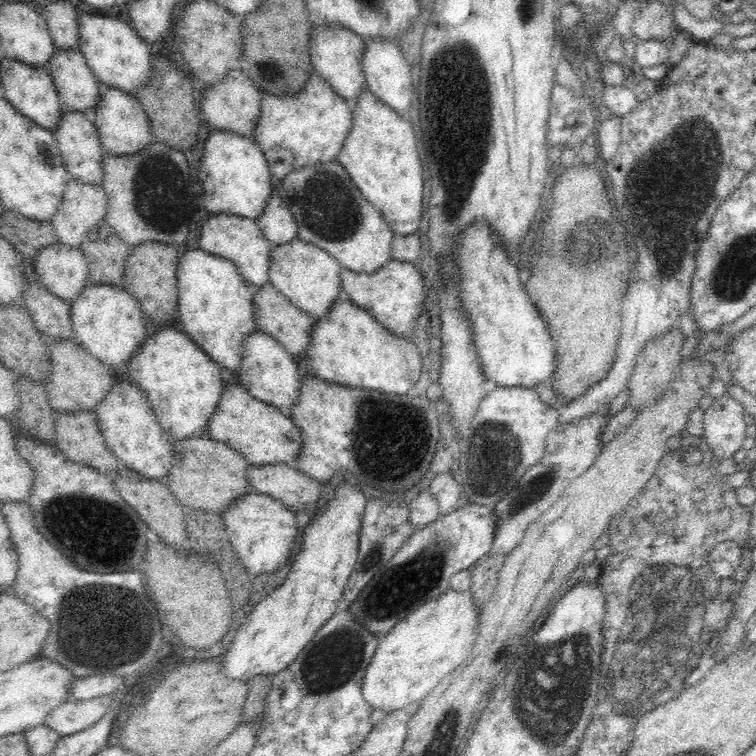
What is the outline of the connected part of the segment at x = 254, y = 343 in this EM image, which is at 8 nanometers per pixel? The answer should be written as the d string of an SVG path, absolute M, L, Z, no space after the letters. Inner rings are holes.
M262 331L253 332L243 342L242 361L240 361L240 372L238 373L239 384L242 384L254 399L272 405L285 416L290 416L290 409L298 404L300 396L298 362L270 334Z

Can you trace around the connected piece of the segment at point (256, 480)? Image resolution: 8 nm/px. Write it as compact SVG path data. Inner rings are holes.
M286 464L248 468L251 491L280 500L292 512L306 510L321 496L321 484Z

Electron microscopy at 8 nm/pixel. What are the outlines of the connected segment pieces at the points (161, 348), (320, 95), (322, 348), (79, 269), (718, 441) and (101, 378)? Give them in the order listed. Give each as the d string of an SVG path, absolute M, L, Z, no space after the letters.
M173 326L160 327L158 332L146 337L127 366L124 378L142 390L158 423L171 439L181 441L206 435L208 422L212 420L212 413L220 404L226 385L222 379L221 367L212 361L186 333L178 328L174 329Z
M316 71L302 91L291 95L261 93L261 115L252 138L264 153L277 183L290 172L337 160L353 121L353 105L338 96Z
M346 297L336 299L330 312L313 323L307 362L311 375L323 382L386 394L408 394L416 386L422 368L413 339L386 330L372 314Z
M62 243L43 248L35 256L33 265L40 275L39 283L44 285L52 295L70 303L86 288L88 282L88 265L85 256L78 247Z
M727 392L714 399L710 408L703 412L703 436L713 455L720 461L730 458L742 447L750 424L745 422L747 413L743 406Z
M49 340L49 354L52 372L45 377L45 386L50 406L57 413L75 413L92 411L95 413L98 404L110 394L112 386L119 381L119 376L110 368L91 356L86 349L73 340Z

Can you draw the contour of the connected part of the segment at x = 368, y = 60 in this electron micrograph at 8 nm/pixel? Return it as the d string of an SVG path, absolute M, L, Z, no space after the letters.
M374 39L371 43L366 43L363 71L369 91L394 112L406 117L406 110L410 108L412 100L412 72L410 62L406 60L406 54L398 48L398 44L390 39Z

